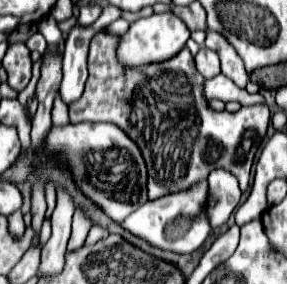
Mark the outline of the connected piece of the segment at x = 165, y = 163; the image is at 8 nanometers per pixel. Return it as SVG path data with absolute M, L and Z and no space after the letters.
M106 27L94 35L88 55L88 81L82 97L70 105L70 121L104 121L118 125L136 145L142 149L148 171L148 199L158 199L170 193L186 191L208 177L212 169L226 169L238 177L242 191L248 189L250 169L254 155L258 151L258 142L264 138L271 124L271 113L266 104L242 107L236 113L226 110L210 109L208 101L202 95L204 77L194 67L194 57L188 49L176 53L174 59L162 61L160 65L142 65L142 69L122 69L116 59L118 35L112 35Z

